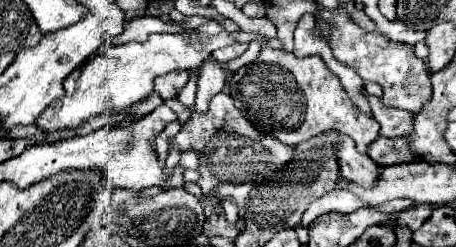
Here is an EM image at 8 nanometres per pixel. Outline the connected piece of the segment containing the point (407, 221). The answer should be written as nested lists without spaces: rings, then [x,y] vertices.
[[[416,204],[416,206],[400,212],[396,216],[396,224],[398,226],[406,226],[410,230],[416,230],[422,222],[426,222],[426,218],[432,214],[432,210],[434,210],[434,206],[430,206],[430,204],[422,204],[422,206]]]

